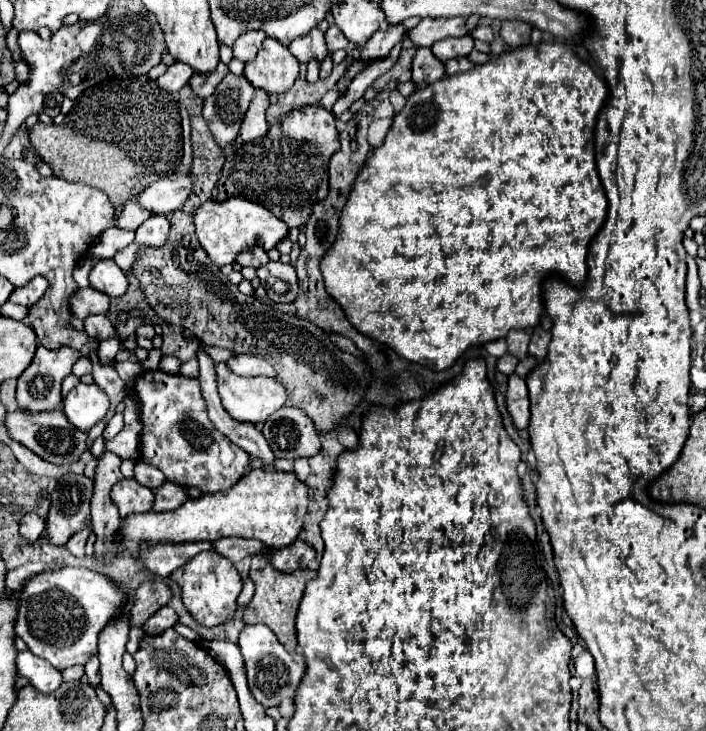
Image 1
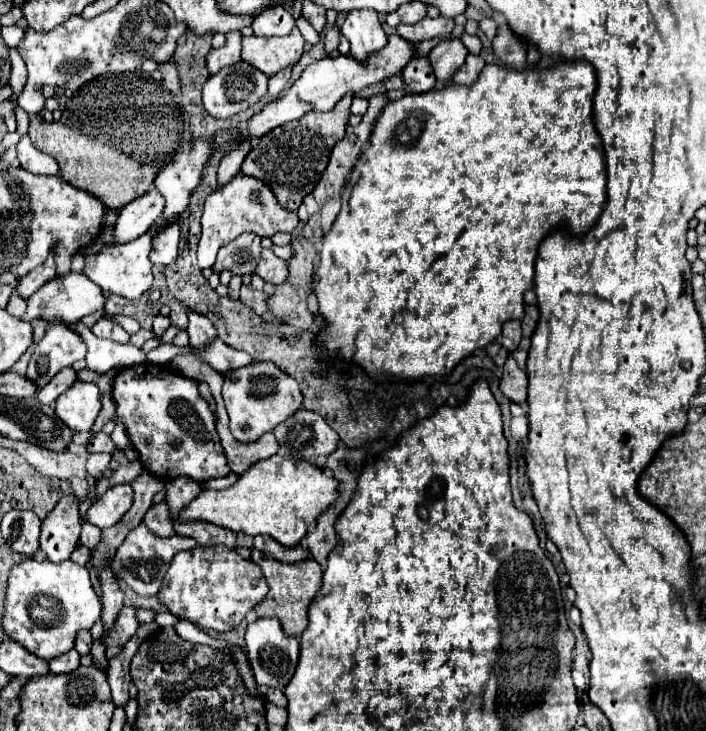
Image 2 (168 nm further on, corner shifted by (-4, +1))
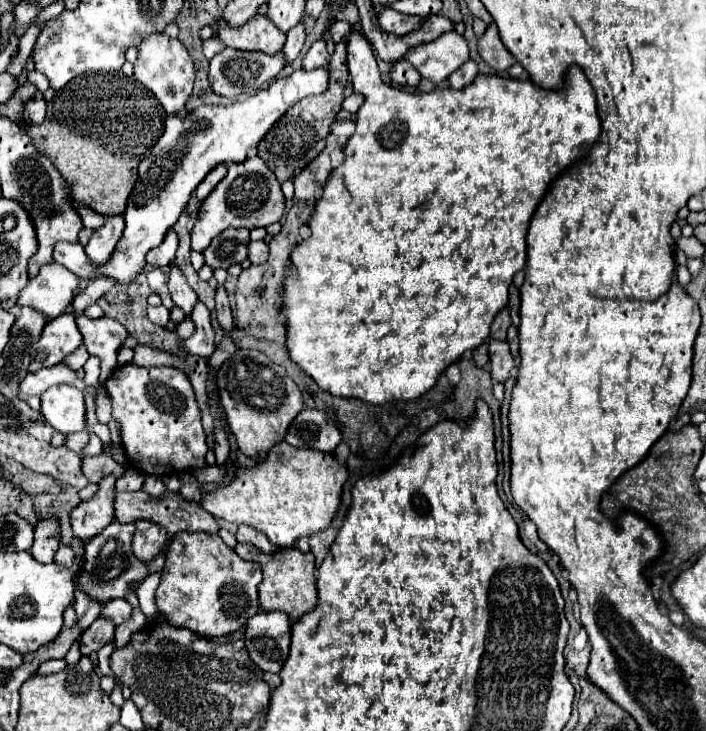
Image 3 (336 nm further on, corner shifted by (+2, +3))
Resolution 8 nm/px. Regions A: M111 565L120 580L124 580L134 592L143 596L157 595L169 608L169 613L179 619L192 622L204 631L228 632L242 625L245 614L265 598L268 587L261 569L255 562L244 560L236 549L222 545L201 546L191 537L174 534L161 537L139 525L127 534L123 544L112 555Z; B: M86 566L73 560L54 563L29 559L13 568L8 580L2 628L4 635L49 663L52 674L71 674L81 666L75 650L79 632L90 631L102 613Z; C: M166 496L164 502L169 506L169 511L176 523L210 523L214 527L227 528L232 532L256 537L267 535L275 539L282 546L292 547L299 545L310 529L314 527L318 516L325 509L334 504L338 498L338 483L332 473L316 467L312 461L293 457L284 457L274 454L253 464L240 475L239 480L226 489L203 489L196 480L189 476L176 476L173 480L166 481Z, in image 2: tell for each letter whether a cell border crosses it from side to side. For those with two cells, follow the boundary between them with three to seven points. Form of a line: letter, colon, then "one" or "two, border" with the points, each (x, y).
A: two, border (198, 545), (180, 551), (172, 559), (163, 576), (157, 594)
B: two, border (74, 649), (60, 654), (49, 663)
C: two, border (204, 489), (175, 515), (175, 521)

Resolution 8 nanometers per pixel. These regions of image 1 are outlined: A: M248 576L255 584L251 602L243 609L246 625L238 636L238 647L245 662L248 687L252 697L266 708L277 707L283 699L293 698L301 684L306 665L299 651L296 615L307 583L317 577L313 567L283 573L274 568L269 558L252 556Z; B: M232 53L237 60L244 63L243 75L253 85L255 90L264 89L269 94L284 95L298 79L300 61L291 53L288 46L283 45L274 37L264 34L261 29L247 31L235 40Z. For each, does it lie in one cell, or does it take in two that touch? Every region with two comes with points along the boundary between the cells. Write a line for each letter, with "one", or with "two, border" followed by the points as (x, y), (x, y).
A: two, border (246, 624), (257, 622), (264, 624), (286, 650), (298, 651)
B: two, border (267, 35), (254, 56), (244, 64)

